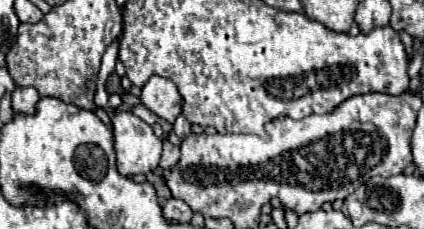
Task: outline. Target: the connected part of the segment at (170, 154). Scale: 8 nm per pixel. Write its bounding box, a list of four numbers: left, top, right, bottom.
[159,141,181,171]

